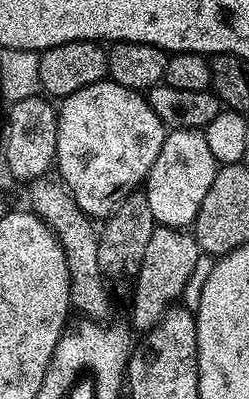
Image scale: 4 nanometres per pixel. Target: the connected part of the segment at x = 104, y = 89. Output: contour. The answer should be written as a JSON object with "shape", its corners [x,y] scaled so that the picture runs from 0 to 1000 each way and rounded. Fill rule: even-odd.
{"shape":[[[438,193],[269,241],[233,261],[229,286],[221,404],[233,441],[349,541],[382,554],[422,554],[554,471],[542,466],[586,451],[598,424],[614,424],[614,404],[631,404],[631,383],[647,383],[675,321],[659,318],[647,293],[614,283],[578,231],[518,223]]]}

